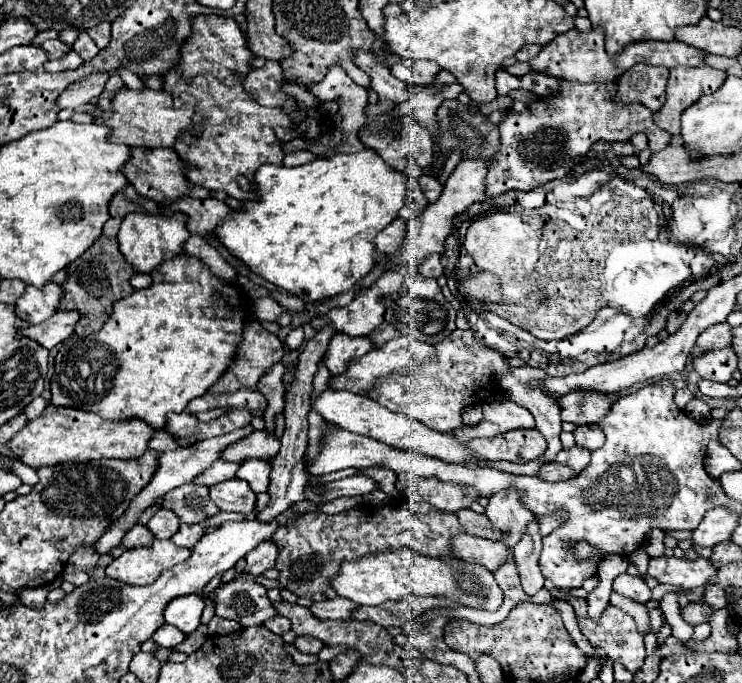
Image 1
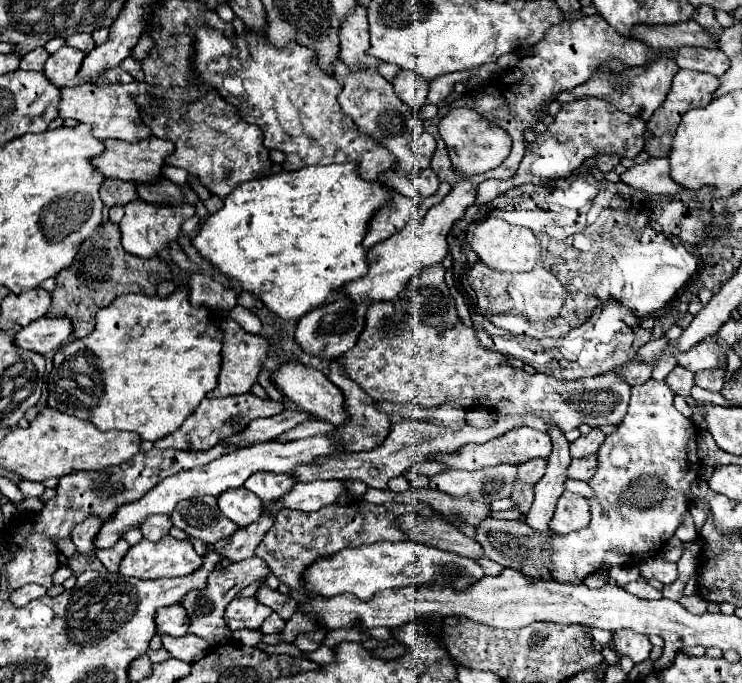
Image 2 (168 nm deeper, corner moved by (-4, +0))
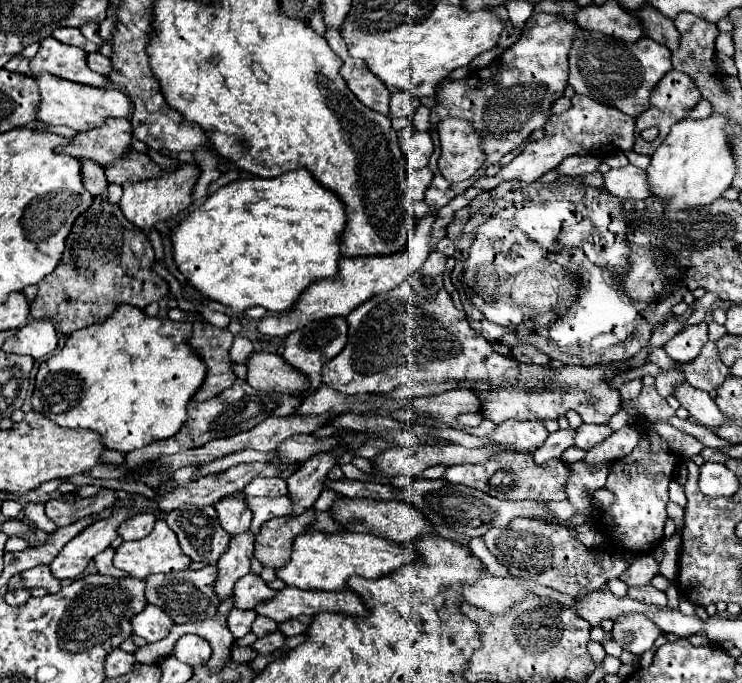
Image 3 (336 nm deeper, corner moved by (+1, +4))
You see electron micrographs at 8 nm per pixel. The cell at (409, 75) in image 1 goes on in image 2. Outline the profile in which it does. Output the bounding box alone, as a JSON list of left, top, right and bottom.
[394,69,430,111]

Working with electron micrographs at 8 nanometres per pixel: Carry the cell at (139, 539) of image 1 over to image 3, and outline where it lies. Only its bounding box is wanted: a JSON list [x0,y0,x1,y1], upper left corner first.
[95,547,127,577]

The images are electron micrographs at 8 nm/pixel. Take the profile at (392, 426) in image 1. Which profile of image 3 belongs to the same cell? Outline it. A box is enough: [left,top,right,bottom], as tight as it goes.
[247,351,309,393]

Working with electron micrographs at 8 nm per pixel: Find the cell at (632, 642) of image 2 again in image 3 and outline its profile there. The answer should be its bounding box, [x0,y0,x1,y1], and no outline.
[613,615,663,655]

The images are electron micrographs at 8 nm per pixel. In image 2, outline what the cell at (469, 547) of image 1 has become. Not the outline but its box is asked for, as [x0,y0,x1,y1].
[402,515,484,559]

